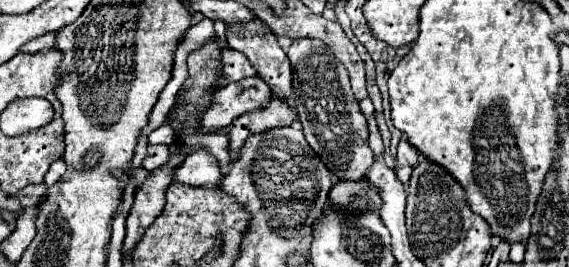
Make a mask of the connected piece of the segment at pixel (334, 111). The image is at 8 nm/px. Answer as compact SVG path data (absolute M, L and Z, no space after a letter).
M295 39L287 55L293 69L297 117L303 125L307 143L339 181L359 181L367 177L373 165L373 151L367 143L369 127L351 91L347 69L333 57L331 49L317 39Z

